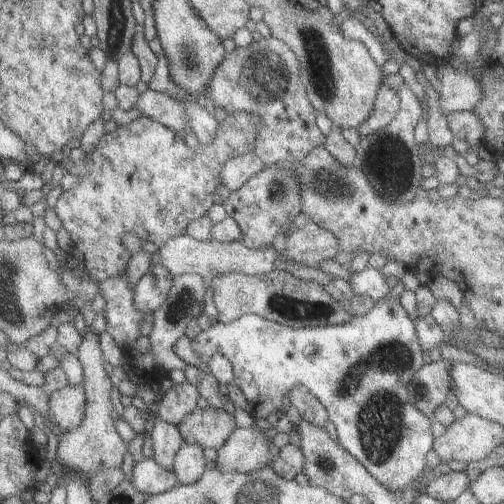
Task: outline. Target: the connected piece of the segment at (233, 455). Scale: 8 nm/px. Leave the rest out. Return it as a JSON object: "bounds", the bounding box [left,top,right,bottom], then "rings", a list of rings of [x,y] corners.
{"bounds":[217,424,272,473],"rings":[[[254,424],[250,428],[236,428],[226,443],[217,450],[217,470],[252,473],[272,464],[272,439]]]}

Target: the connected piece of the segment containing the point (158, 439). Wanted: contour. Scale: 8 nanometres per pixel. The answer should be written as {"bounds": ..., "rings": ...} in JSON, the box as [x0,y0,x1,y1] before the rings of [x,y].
{"bounds":[148,418,185,470],"rings":[[[157,418],[154,428],[150,430],[148,436],[150,436],[153,443],[153,456],[151,458],[159,466],[167,470],[173,470],[174,456],[185,442],[182,439],[178,426]]]}

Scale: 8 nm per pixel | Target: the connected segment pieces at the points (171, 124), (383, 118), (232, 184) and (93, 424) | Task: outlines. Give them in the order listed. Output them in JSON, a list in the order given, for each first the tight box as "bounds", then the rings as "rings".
[{"bounds":[132,90,190,137],"rings":[[[146,90],[138,96],[132,110],[174,130],[182,137],[186,134],[184,128],[190,128],[184,108],[166,92]]]},{"bounds":[356,84,399,138],"rings":[[[380,84],[378,93],[373,103],[373,110],[367,116],[363,124],[356,130],[362,138],[373,134],[376,130],[386,127],[395,117],[399,110],[399,97],[396,90],[387,85]]]},{"bounds":[219,152,263,191],"rings":[[[248,152],[232,158],[224,164],[219,175],[221,184],[229,191],[239,190],[250,178],[263,170],[262,160],[254,152]]]},{"bounds":[58,330,128,479],"rings":[[[87,330],[76,356],[83,369],[83,388],[86,396],[85,416],[83,422],[72,431],[66,431],[60,436],[58,444],[58,462],[82,474],[85,479],[96,475],[107,467],[121,467],[128,444],[118,435],[114,427],[114,406],[110,399],[113,388],[103,363],[104,357],[99,346],[98,333]]]}]

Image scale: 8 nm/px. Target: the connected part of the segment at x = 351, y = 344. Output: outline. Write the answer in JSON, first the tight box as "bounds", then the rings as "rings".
{"bounds":[191,281,435,491],"rings":[[[399,281],[398,284],[391,289],[391,294],[385,300],[380,300],[367,314],[363,316],[353,316],[349,322],[342,325],[294,329],[267,320],[262,316],[252,315],[251,313],[242,314],[239,318],[228,323],[222,323],[216,320],[214,325],[211,325],[208,329],[202,330],[194,340],[191,340],[192,350],[204,361],[208,361],[215,355],[224,356],[229,361],[232,368],[232,382],[242,390],[249,404],[246,406],[245,410],[256,419],[266,419],[270,413],[276,412],[282,408],[281,400],[286,394],[290,393],[292,388],[304,387],[305,390],[309,394],[312,394],[327,411],[327,419],[336,427],[336,436],[338,436],[337,444],[343,450],[346,450],[353,458],[356,458],[356,461],[360,462],[360,465],[364,466],[370,476],[377,482],[396,491],[412,483],[423,472],[423,469],[427,466],[425,460],[426,454],[433,448],[433,441],[435,440],[431,432],[431,427],[433,426],[432,418],[418,410],[409,398],[409,383],[413,380],[414,374],[420,370],[422,366],[425,366],[428,359],[427,354],[422,352],[416,341],[413,321],[410,320],[408,314],[399,302],[404,290],[402,282]]]}

